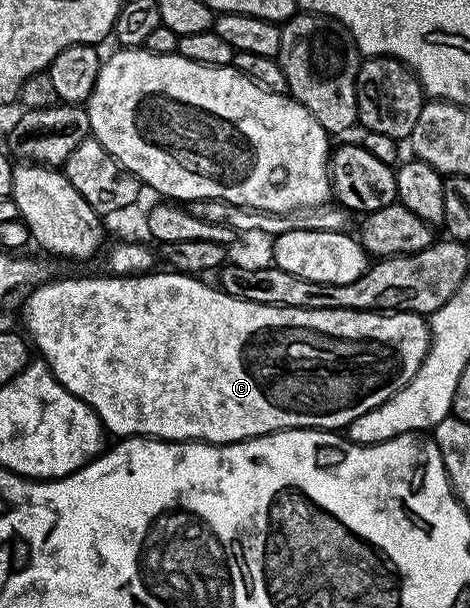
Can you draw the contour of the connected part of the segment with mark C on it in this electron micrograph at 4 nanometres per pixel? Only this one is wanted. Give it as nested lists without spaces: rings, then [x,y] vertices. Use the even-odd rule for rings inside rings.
[[[179,270],[130,276],[80,276],[77,280],[52,280],[33,287],[24,300],[24,324],[31,343],[41,352],[43,363],[64,389],[86,402],[96,411],[105,429],[116,438],[142,436],[173,442],[203,442],[206,444],[237,444],[255,436],[271,432],[285,432],[288,428],[318,428],[321,430],[347,429],[354,418],[384,404],[398,390],[414,378],[428,353],[428,320],[413,312],[355,312],[354,310],[306,310],[266,306],[240,296],[231,296],[219,287],[204,284],[199,275],[188,275]]]

